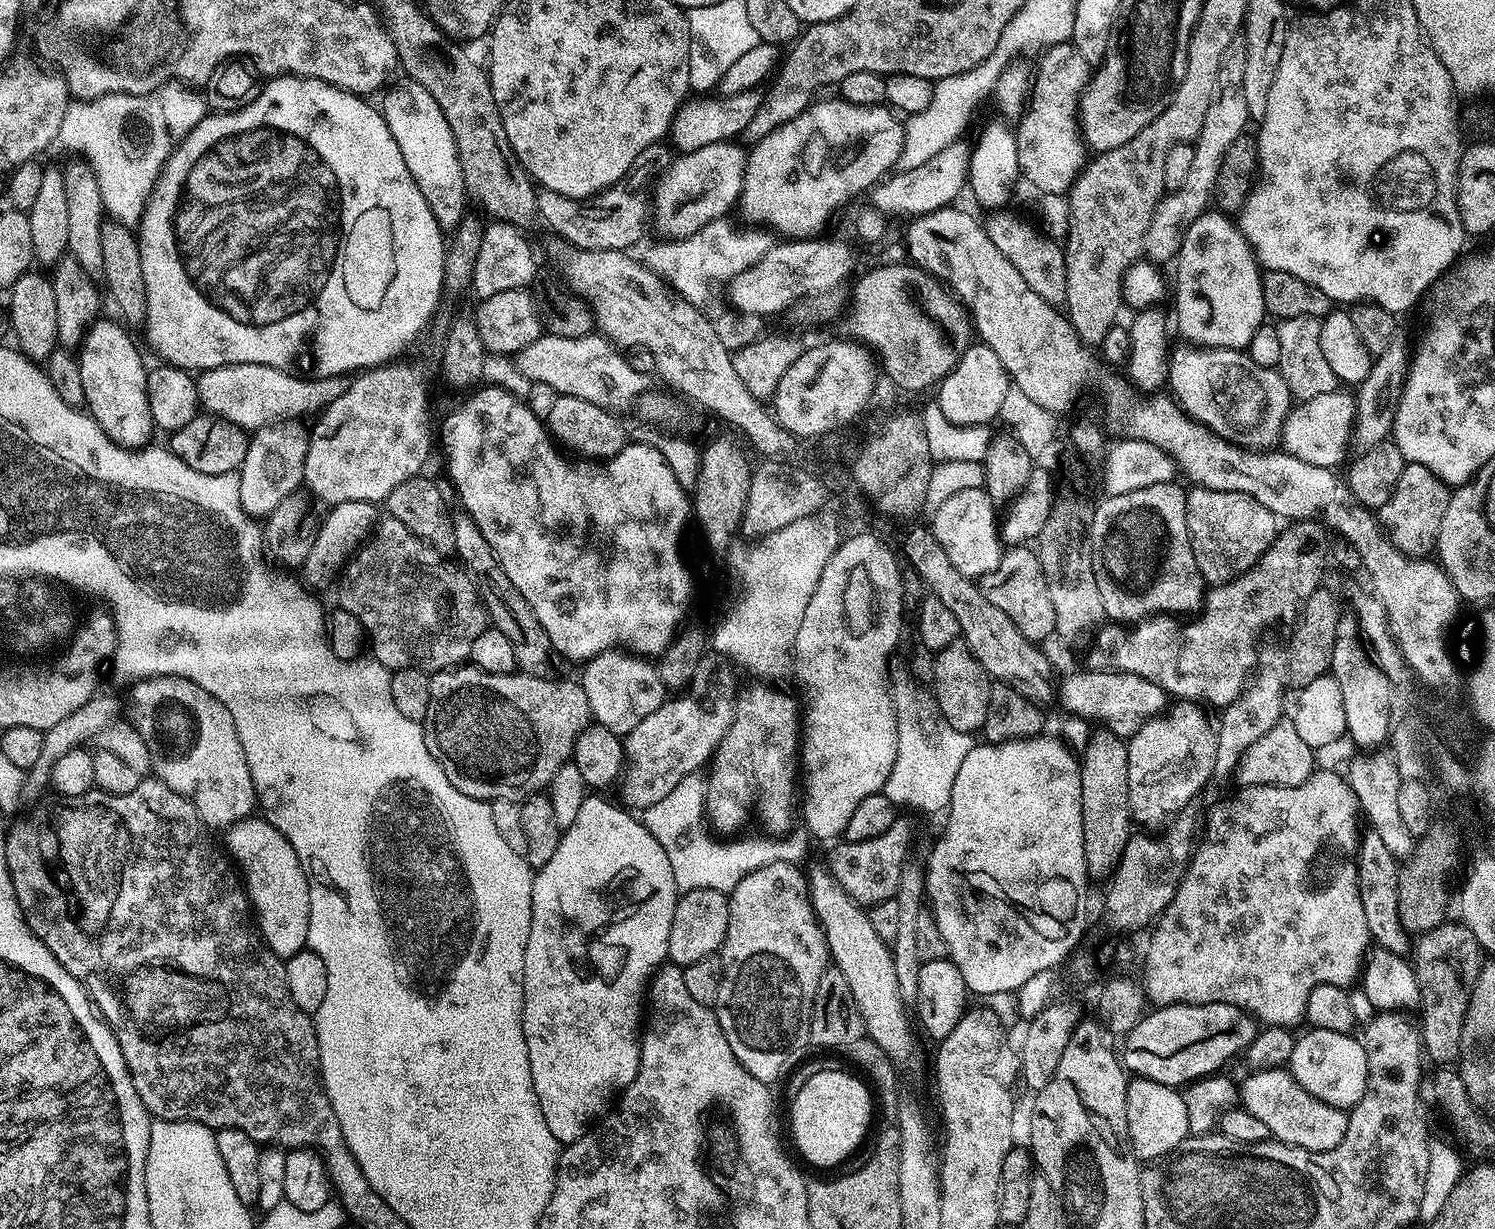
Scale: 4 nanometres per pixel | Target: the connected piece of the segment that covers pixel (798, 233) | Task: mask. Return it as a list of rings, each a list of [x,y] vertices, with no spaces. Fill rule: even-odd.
[[[833,98],[833,100],[817,99],[815,102],[809,104],[806,110],[802,110],[802,114],[798,114],[798,118],[790,118],[790,122],[786,122],[786,126],[782,126],[778,130],[766,134],[766,138],[762,138],[756,144],[751,145],[744,166],[744,188],[740,191],[738,212],[741,212],[741,214],[748,219],[745,221],[747,221],[749,225],[763,226],[773,233],[781,232],[781,234],[784,235],[781,237],[784,238],[812,238],[817,234],[823,233],[820,231],[827,226],[828,219],[830,219],[839,208],[846,207],[855,196],[862,195],[864,191],[865,195],[869,189],[885,179],[897,165],[900,158],[900,151],[902,151],[903,148],[905,125],[901,123],[901,121],[896,121],[896,119],[898,119],[897,113],[888,106],[871,108],[870,106],[854,106],[850,102],[839,98]]]

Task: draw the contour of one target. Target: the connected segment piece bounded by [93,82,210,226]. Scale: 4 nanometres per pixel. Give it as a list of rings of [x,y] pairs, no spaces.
[[[169,82],[147,92],[141,96],[126,94],[125,92],[109,93],[112,100],[108,100],[108,160],[100,156],[96,160],[94,174],[98,178],[98,190],[102,194],[102,202],[109,217],[129,226],[139,225],[140,215],[144,212],[144,203],[148,194],[156,184],[156,176],[160,167],[168,160],[172,149],[180,140],[194,128],[209,111],[210,105],[199,91],[185,86],[180,82]]]

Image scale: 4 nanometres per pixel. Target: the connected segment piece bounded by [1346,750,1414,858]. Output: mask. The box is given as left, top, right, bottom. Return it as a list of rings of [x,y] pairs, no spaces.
[[[1368,750],[1365,756],[1356,756],[1348,764],[1348,772],[1346,771],[1346,779],[1348,785],[1354,790],[1356,800],[1360,803],[1360,810],[1363,819],[1369,820],[1371,831],[1378,834],[1378,838],[1382,838],[1382,843],[1389,848],[1390,854],[1394,854],[1397,858],[1407,858],[1411,856],[1414,847],[1414,837],[1410,830],[1406,830],[1406,825],[1402,822],[1402,813],[1398,811],[1398,786],[1401,782],[1401,774],[1399,770],[1399,762],[1396,760],[1395,751],[1374,752],[1378,750]]]

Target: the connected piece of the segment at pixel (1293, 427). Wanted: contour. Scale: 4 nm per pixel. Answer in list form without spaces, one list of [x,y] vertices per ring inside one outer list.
[[[1337,390],[1301,400],[1284,419],[1283,451],[1294,458],[1302,458],[1302,462],[1310,462],[1310,466],[1335,469],[1336,463],[1344,456],[1344,450],[1346,452],[1349,449],[1354,422],[1355,402],[1351,391]]]

